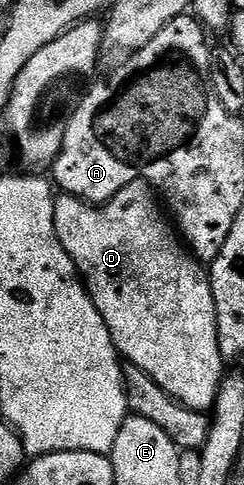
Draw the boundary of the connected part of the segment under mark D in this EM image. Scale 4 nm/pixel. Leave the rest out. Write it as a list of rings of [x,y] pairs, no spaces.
[[[135,180],[133,184],[121,190],[113,200],[99,206],[88,204],[85,200],[80,200],[76,196],[69,196],[67,194],[57,195],[55,201],[54,226],[56,227],[58,238],[62,242],[66,254],[70,254],[70,258],[76,264],[76,270],[80,273],[90,294],[90,298],[98,310],[98,314],[102,314],[102,318],[112,335],[112,341],[114,342],[117,353],[127,363],[142,369],[150,379],[158,382],[158,386],[162,386],[162,390],[166,390],[166,394],[170,394],[174,400],[180,401],[187,408],[195,408],[197,410],[211,409],[212,405],[216,402],[216,395],[220,389],[220,381],[226,375],[226,361],[224,355],[220,353],[220,347],[218,346],[218,330],[216,329],[216,311],[214,310],[214,298],[212,297],[212,281],[209,273],[206,271],[205,265],[197,260],[191,251],[178,239],[173,225],[169,223],[165,213],[162,211],[162,204],[158,199],[157,193],[149,185],[145,184],[144,181]]]

